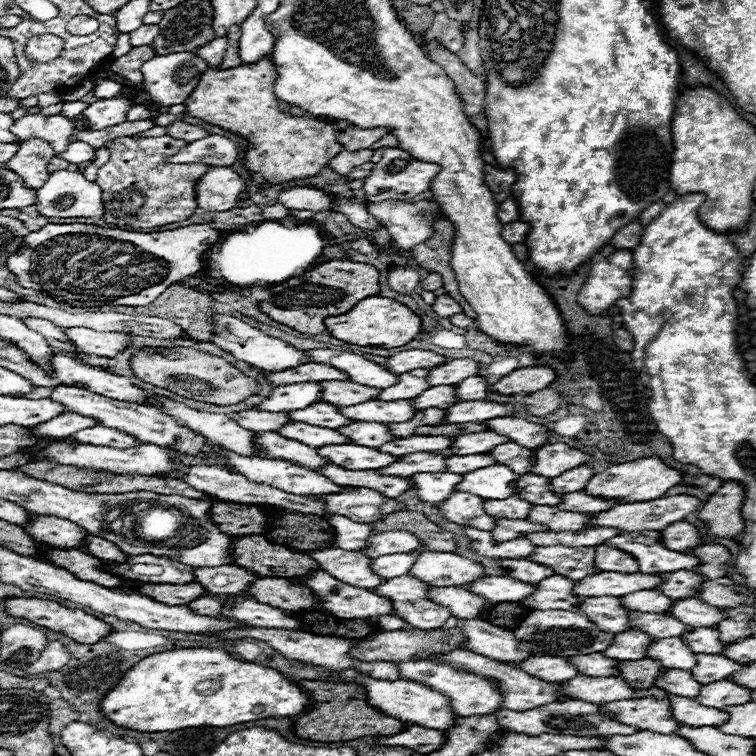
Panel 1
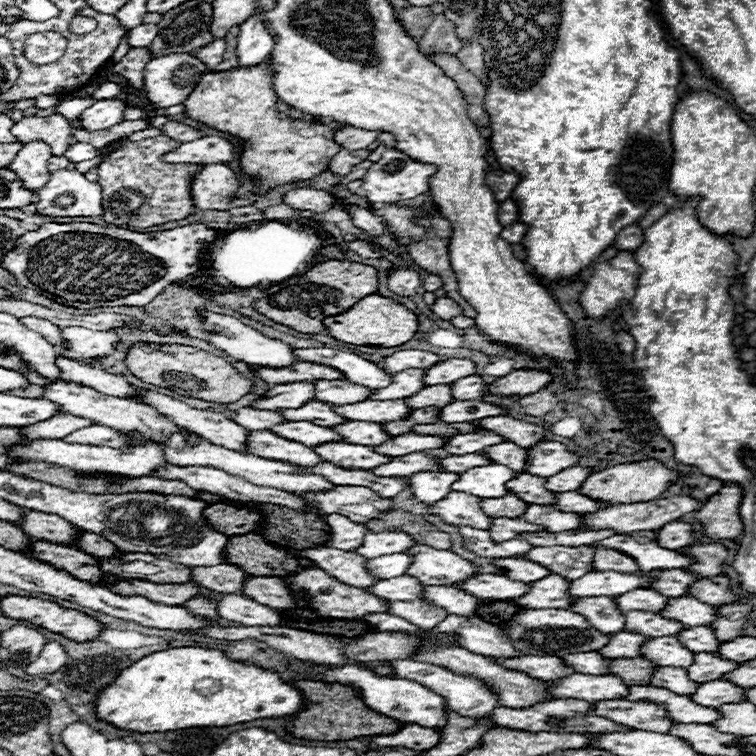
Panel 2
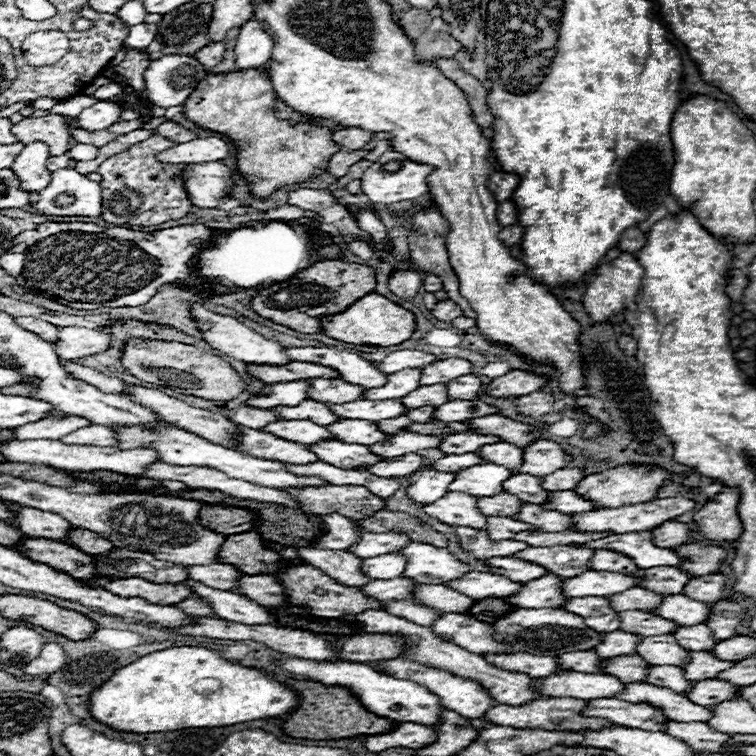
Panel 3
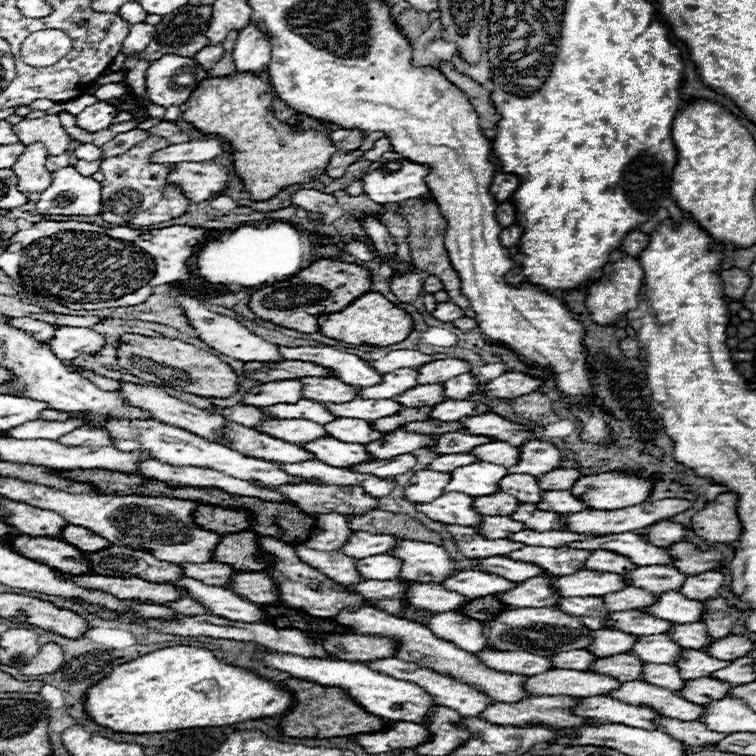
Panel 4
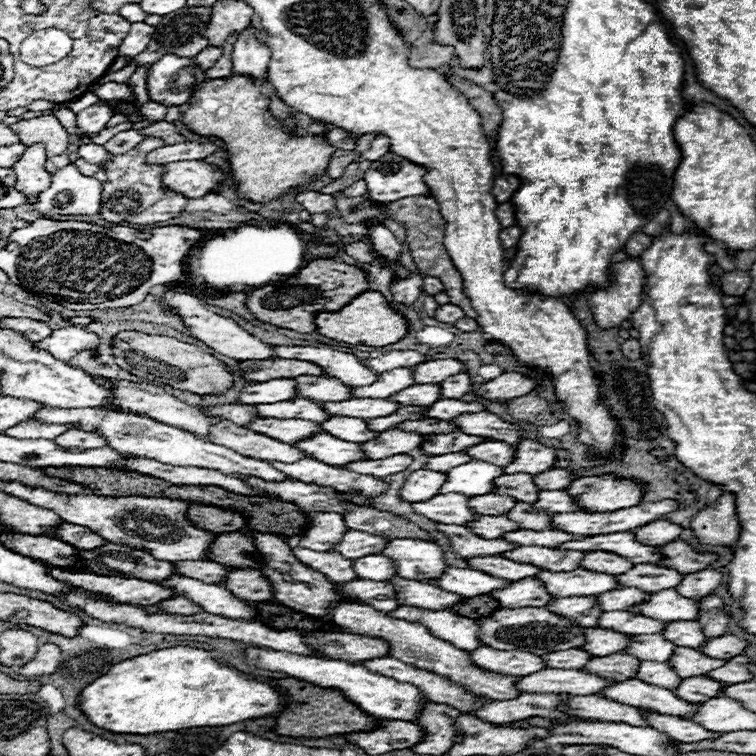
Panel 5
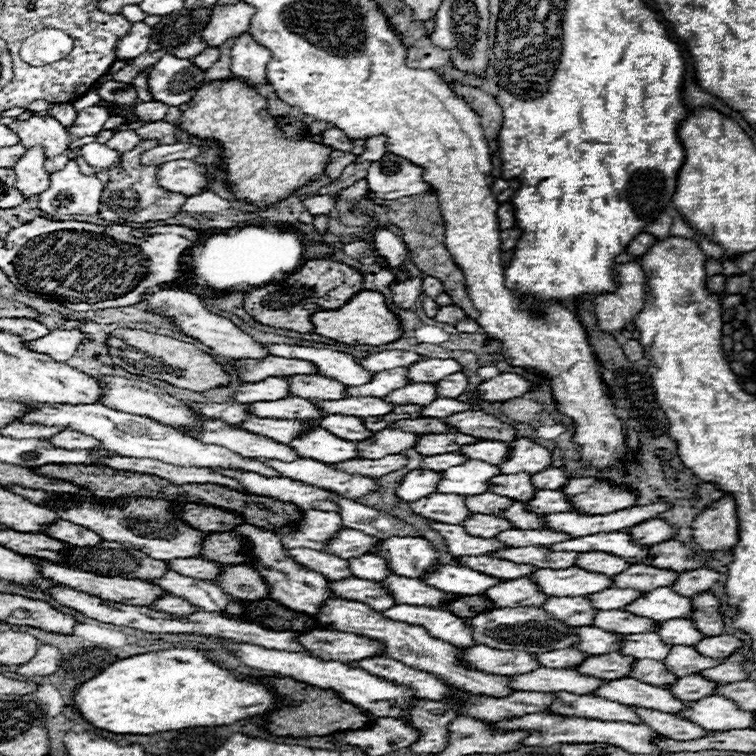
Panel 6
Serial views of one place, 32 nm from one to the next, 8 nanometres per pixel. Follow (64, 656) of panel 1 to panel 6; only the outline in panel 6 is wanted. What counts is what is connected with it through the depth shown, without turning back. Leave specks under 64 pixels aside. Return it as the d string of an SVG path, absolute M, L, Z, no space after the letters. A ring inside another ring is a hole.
M42 644L36 652L36 656L22 664L22 666L14 666L10 670L14 670L16 674L22 674L22 676L50 676L58 670L58 662L60 662L60 652L56 646L50 646L50 644Z

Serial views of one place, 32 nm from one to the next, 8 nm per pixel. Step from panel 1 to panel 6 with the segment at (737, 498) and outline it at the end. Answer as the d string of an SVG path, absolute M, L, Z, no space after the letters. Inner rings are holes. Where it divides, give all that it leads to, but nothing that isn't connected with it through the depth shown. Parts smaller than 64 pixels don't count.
M732 494L716 500L692 522L694 540L702 550L732 548L738 540L738 516Z

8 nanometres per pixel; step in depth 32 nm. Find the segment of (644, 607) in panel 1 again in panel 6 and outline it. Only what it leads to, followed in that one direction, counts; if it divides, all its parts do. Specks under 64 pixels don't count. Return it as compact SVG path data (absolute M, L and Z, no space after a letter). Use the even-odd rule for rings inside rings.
M612 588L612 590L604 590L600 594L592 594L592 604L598 610L620 610L624 606L628 606L630 602L638 600L642 596L642 592L638 590L630 590L630 588Z

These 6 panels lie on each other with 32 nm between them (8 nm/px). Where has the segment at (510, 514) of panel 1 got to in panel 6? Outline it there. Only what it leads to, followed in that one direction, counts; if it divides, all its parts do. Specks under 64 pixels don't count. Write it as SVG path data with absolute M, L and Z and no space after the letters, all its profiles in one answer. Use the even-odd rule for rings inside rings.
M484 492L484 494L476 494L476 496L468 496L468 510L472 510L474 514L500 514L502 510L506 510L514 500L506 498L506 496L498 496L492 492Z

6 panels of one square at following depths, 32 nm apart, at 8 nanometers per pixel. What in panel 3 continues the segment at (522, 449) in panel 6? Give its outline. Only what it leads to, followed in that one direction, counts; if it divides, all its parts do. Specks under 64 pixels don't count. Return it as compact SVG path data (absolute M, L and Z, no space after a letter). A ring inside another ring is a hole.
M540 440L532 446L524 448L524 466L514 470L516 474L532 474L532 476L548 476L560 468L566 468L574 458L562 450L560 444L552 440Z

